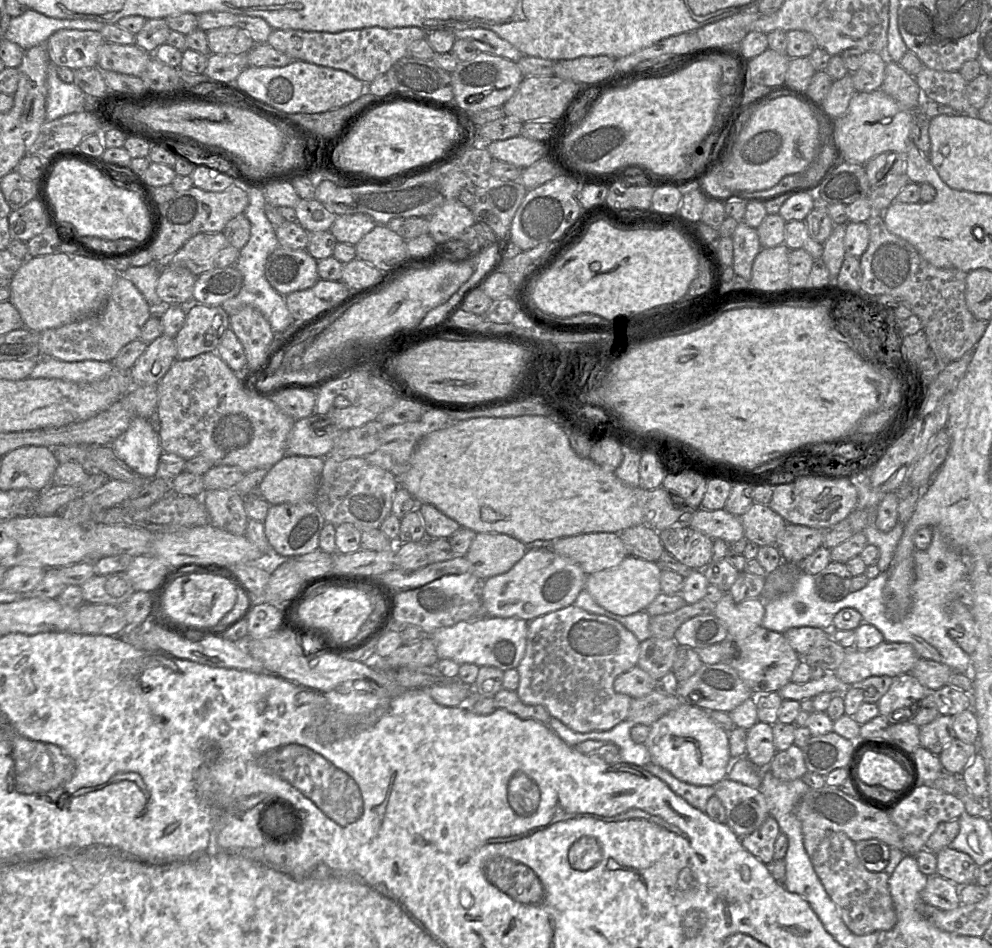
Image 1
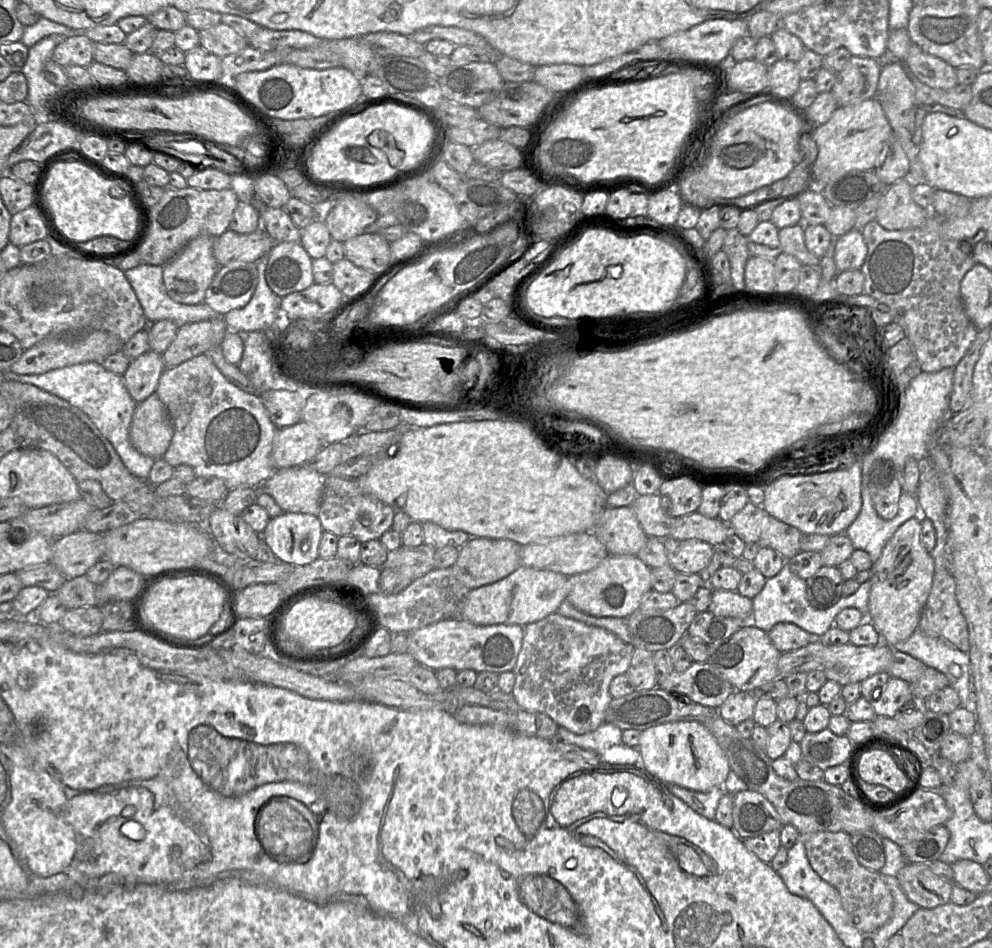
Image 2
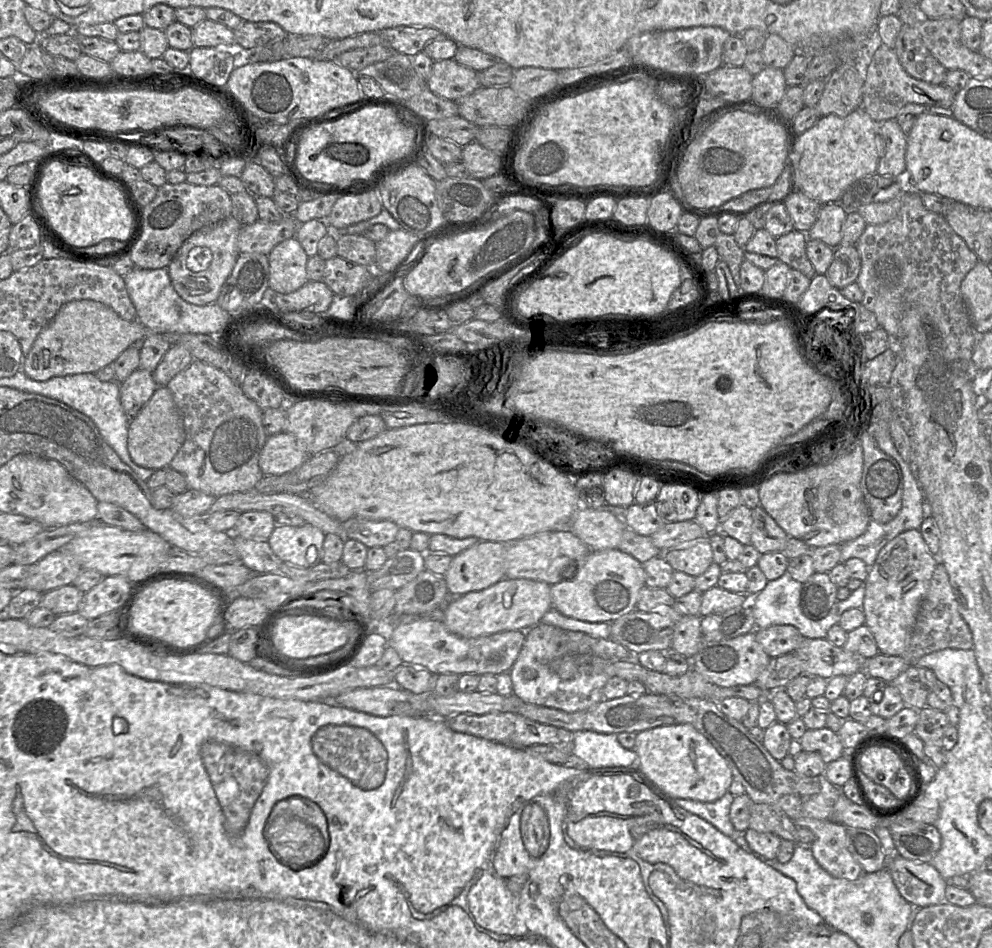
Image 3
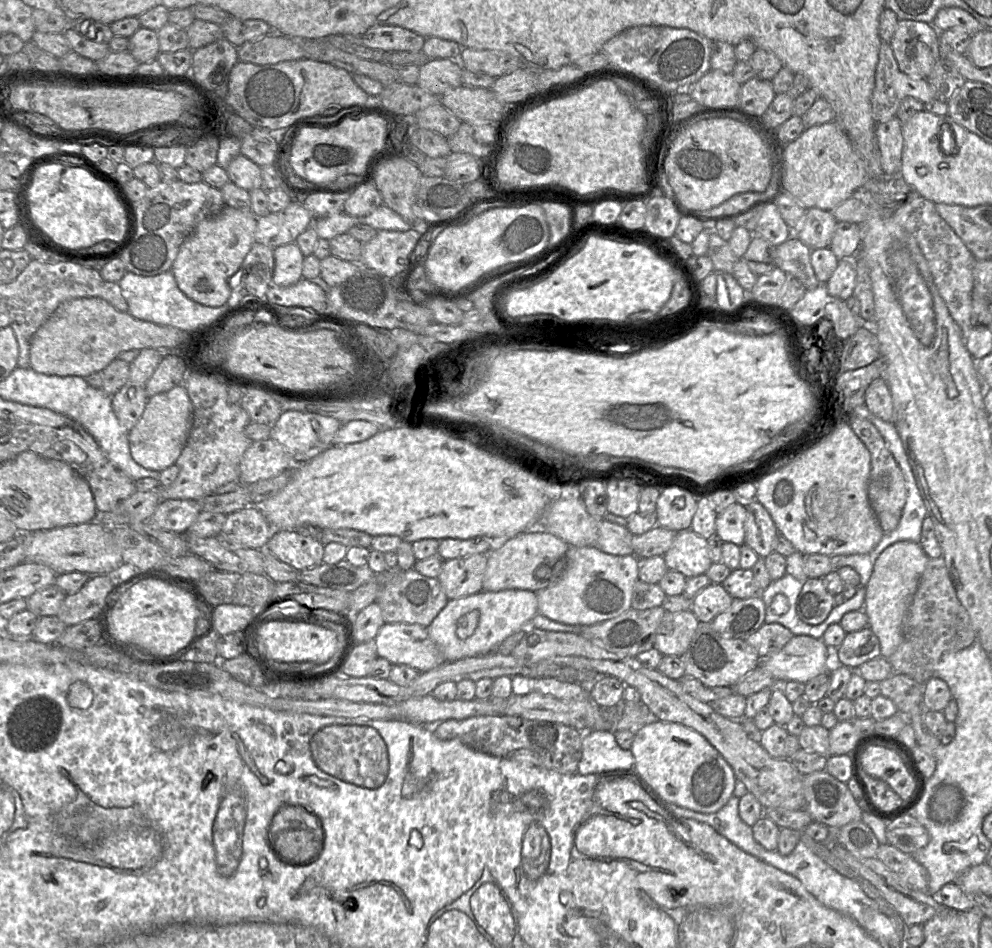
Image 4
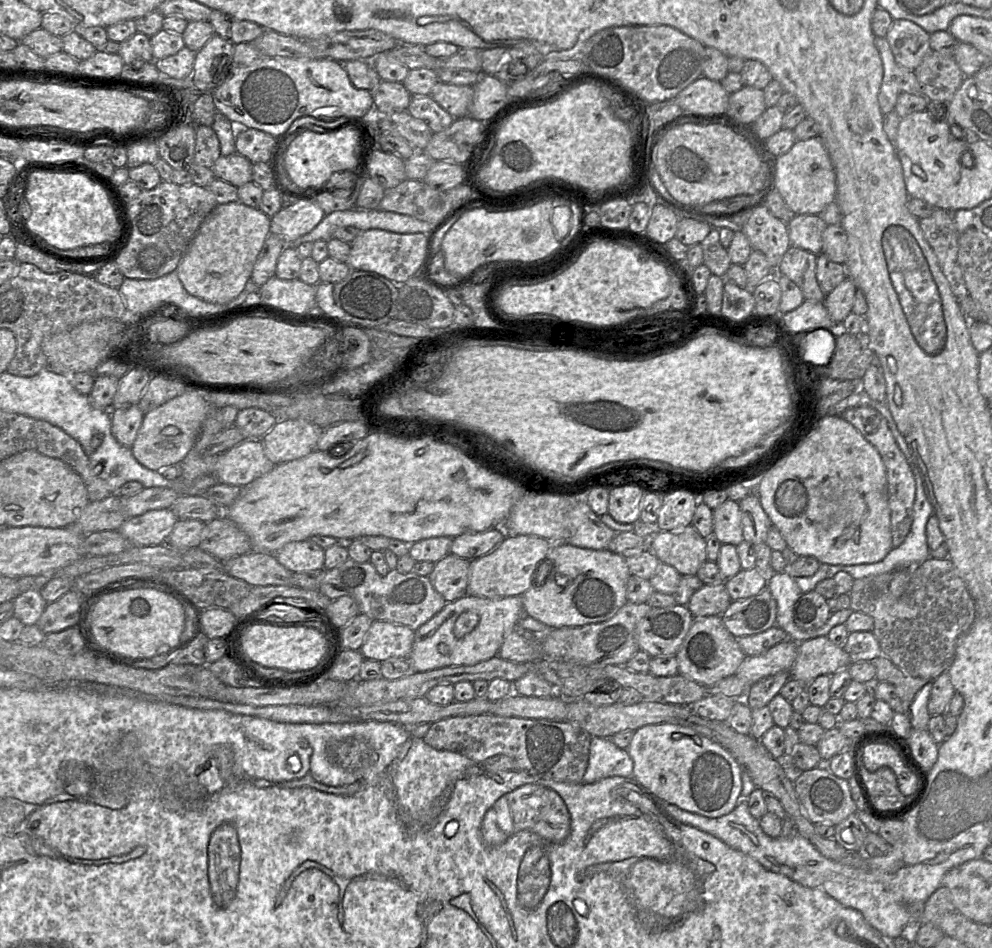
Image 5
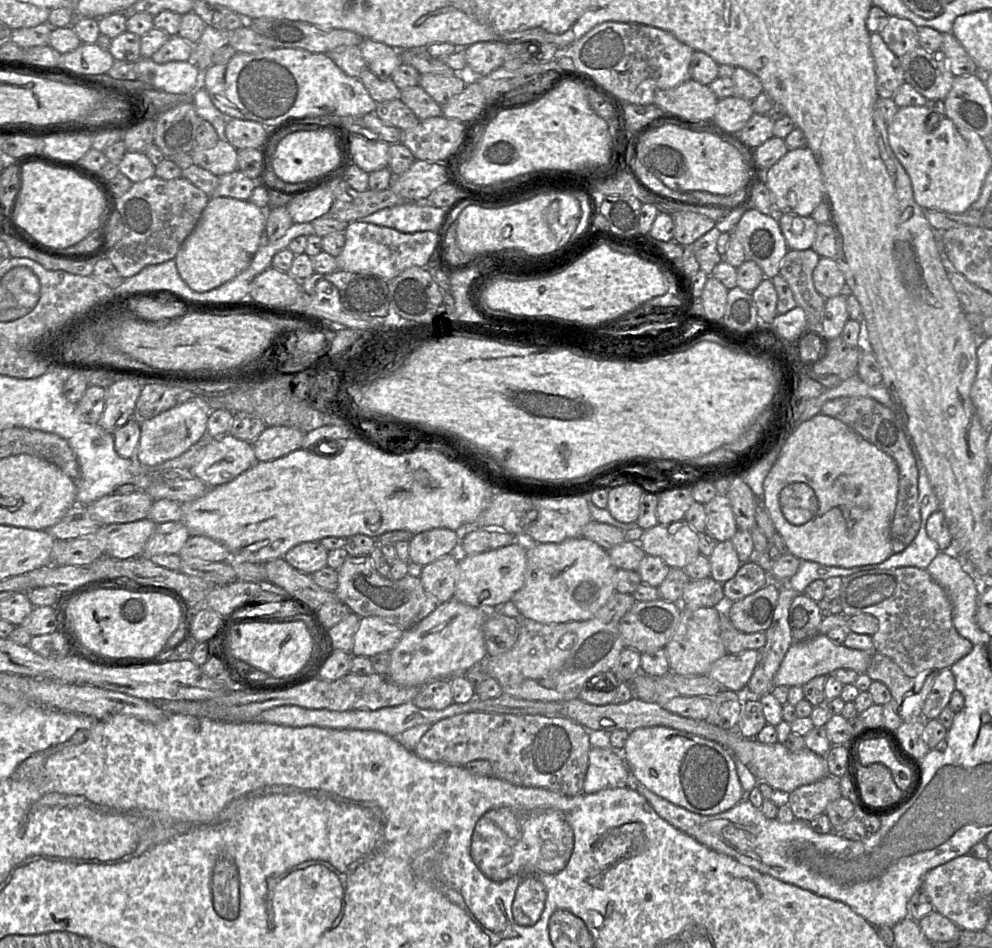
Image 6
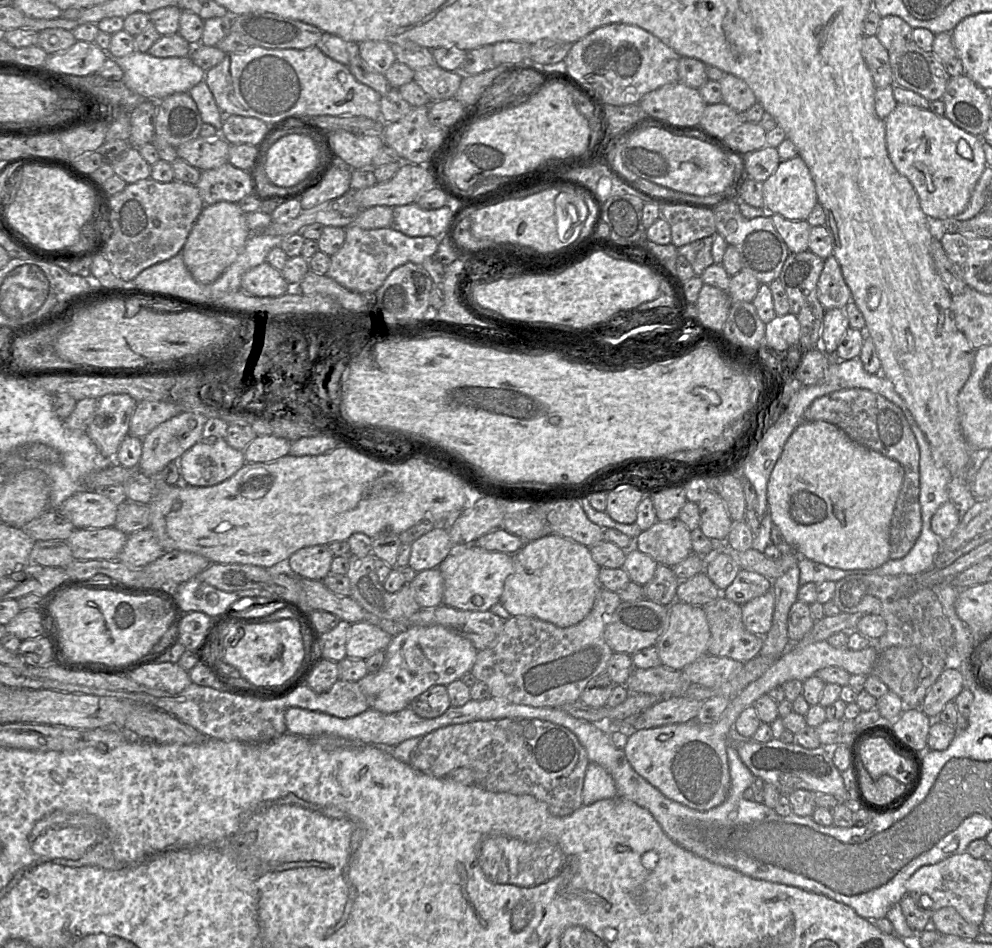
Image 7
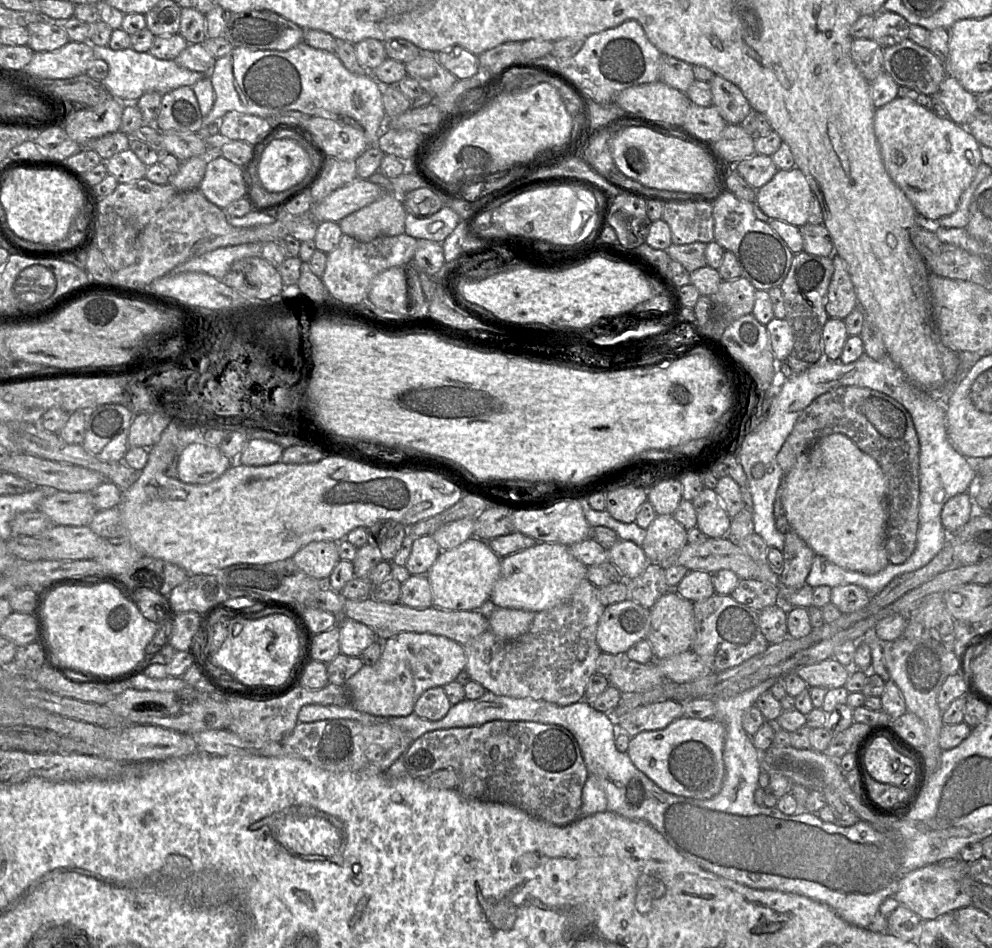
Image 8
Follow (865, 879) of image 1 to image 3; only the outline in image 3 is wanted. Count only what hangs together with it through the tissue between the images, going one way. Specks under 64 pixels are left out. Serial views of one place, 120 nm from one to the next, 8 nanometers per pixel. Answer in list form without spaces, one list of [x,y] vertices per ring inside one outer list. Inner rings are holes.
[[[799,818],[793,822],[796,827],[805,827],[814,833],[810,849],[818,864],[830,875],[853,881],[866,874],[848,849],[846,826],[815,818]]]

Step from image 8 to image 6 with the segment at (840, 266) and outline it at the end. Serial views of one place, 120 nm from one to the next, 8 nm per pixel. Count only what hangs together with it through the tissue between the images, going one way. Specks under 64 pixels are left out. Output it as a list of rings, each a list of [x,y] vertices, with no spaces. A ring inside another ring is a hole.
[[[820,257],[813,271],[816,290],[825,298],[842,294],[846,291],[846,280],[833,258]]]

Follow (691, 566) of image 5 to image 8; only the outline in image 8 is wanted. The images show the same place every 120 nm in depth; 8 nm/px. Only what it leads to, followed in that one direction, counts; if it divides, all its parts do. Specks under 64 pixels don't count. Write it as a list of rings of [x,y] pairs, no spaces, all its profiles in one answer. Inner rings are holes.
[[[657,514],[641,545],[649,562],[661,562],[688,543],[687,529],[673,514]]]

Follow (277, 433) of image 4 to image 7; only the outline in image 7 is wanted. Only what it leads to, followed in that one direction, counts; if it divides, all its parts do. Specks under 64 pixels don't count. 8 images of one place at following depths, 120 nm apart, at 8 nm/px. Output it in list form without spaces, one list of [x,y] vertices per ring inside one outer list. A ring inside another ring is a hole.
[[[258,435],[244,449],[247,463],[271,462],[289,454],[292,442],[273,435]]]

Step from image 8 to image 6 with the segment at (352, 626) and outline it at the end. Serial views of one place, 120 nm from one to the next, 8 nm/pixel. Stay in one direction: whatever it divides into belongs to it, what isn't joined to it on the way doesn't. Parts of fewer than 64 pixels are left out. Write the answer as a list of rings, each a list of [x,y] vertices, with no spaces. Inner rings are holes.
[[[380,617],[360,618],[353,636],[351,654],[372,657],[381,652],[390,652],[399,642],[403,631]]]

